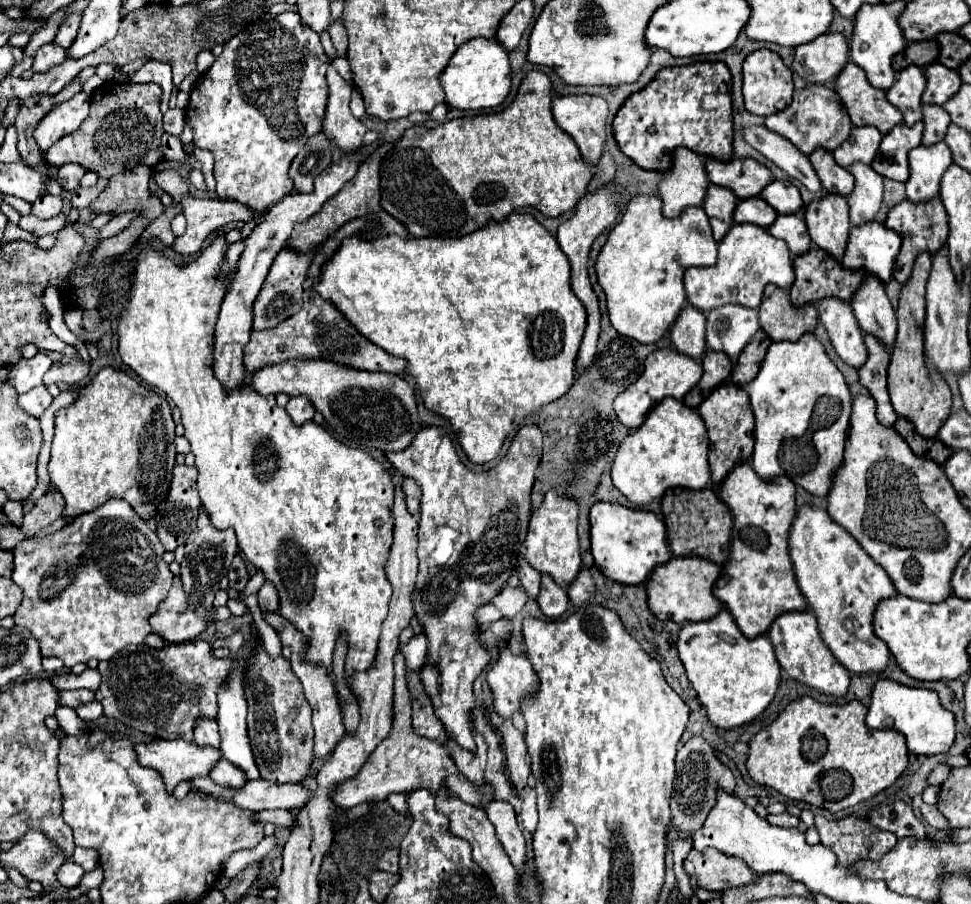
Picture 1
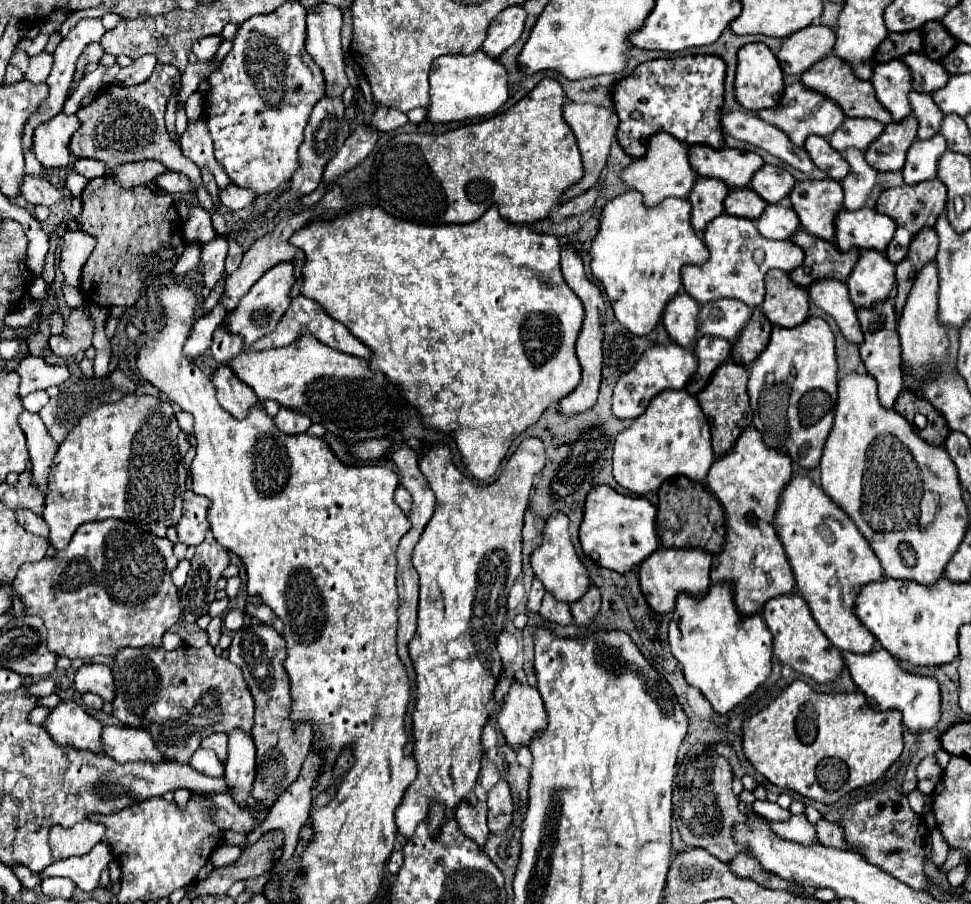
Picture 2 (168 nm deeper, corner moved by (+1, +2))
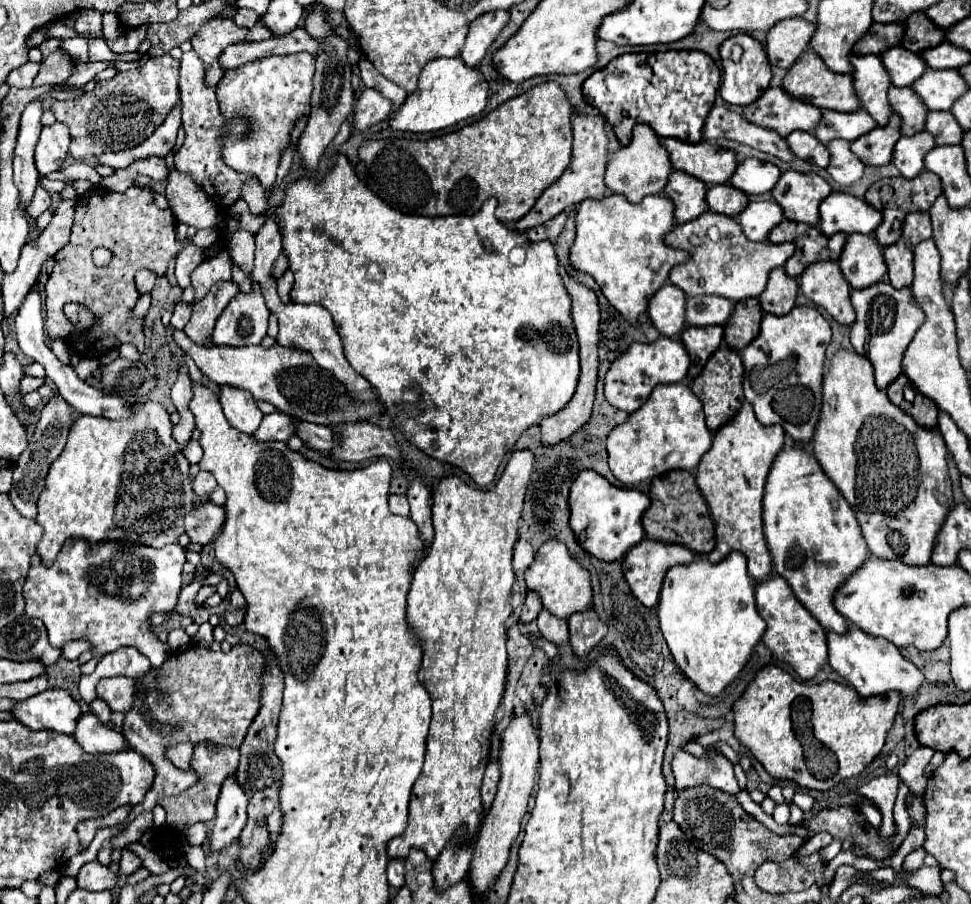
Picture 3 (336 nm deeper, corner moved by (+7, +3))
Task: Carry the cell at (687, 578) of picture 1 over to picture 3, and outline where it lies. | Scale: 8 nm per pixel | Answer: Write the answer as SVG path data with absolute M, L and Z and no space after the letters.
M643 539L637 547L631 549L631 553L627 553L623 557L623 573L625 579L633 591L633 595L645 605L645 607L655 607L659 603L659 593L661 593L661 583L663 577L667 575L667 571L673 565L689 565L695 561L695 553L683 545L669 545L669 543L659 543L659 541L651 541L651 539Z

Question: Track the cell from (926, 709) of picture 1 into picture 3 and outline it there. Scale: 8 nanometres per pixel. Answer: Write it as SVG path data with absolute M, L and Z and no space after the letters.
M851 625L845 635L827 633L827 643L829 665L843 679L847 679L861 697L875 697L887 695L889 691L897 691L901 699L915 699L925 681L923 673L911 661L907 661L893 643L887 643L885 639L875 639L855 625Z

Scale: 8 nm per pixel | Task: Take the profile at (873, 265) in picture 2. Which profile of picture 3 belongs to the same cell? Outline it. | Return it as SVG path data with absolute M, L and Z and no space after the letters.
M849 235L839 267L851 289L871 287L887 275L883 249L875 243L873 235Z

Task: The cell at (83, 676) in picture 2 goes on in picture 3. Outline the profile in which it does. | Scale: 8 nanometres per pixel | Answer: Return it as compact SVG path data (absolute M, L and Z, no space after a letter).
M109 677L97 683L97 695L113 709L123 713L131 707L131 699L135 695L135 679L129 677Z

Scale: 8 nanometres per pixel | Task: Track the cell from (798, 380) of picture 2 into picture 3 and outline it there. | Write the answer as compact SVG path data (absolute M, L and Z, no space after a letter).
M795 307L791 313L777 317L765 315L761 331L751 345L739 351L745 377L745 399L753 405L757 421L763 427L781 425L795 443L805 445L813 439L821 415L823 363L825 349L831 341L831 327L825 317L813 307Z

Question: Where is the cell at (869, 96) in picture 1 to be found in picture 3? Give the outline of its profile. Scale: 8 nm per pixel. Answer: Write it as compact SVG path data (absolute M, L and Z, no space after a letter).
M813 49L801 55L799 61L789 69L789 73L783 79L783 89L801 101L809 101L817 105L819 109L833 109L833 111L845 111L845 113L853 113L859 109L859 99L853 89L853 77L829 71L823 59L819 59L819 55Z

